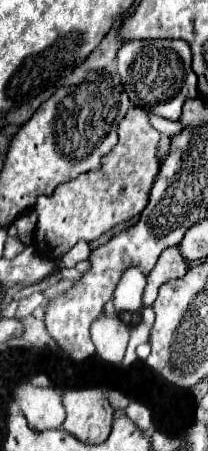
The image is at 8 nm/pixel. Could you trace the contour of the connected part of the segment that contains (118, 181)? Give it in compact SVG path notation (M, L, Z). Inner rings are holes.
M130 106L118 126L118 144L104 156L100 170L80 174L76 180L60 184L50 196L40 196L36 202L38 224L34 230L34 246L50 260L58 260L78 240L92 242L112 226L138 216L146 204L150 188L156 180L160 164L156 160L156 142L160 132L148 122L148 112L140 106Z

